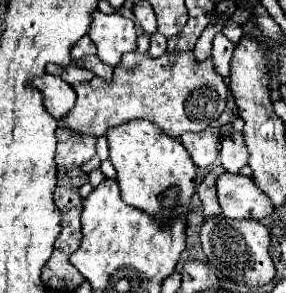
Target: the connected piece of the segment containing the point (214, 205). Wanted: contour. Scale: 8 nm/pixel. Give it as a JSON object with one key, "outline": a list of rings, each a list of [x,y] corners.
{"outline":[[[214,167],[210,173],[206,173],[204,181],[202,181],[200,187],[198,187],[198,197],[200,197],[200,201],[202,201],[204,217],[206,217],[206,219],[216,217],[216,215],[222,213],[222,209],[220,209],[220,205],[218,205],[218,199],[216,199],[216,187],[214,187],[214,185],[216,185],[216,177],[218,177],[220,173],[224,173],[224,169],[222,169],[222,167]]]}

